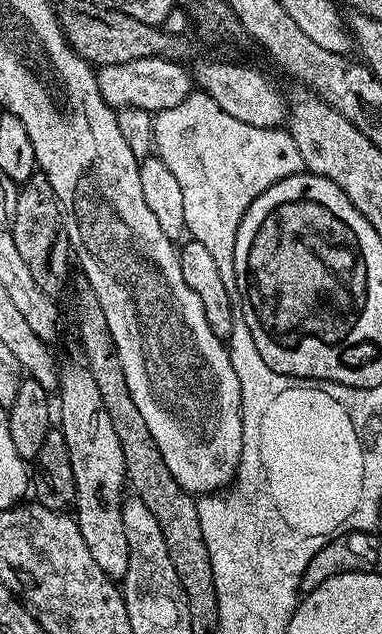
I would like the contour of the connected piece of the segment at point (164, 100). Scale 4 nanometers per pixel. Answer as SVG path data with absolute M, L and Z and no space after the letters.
M162 56L145 57L125 63L102 65L96 71L99 90L112 108L135 106L156 113L176 107L193 92L194 81L190 69L184 63Z

